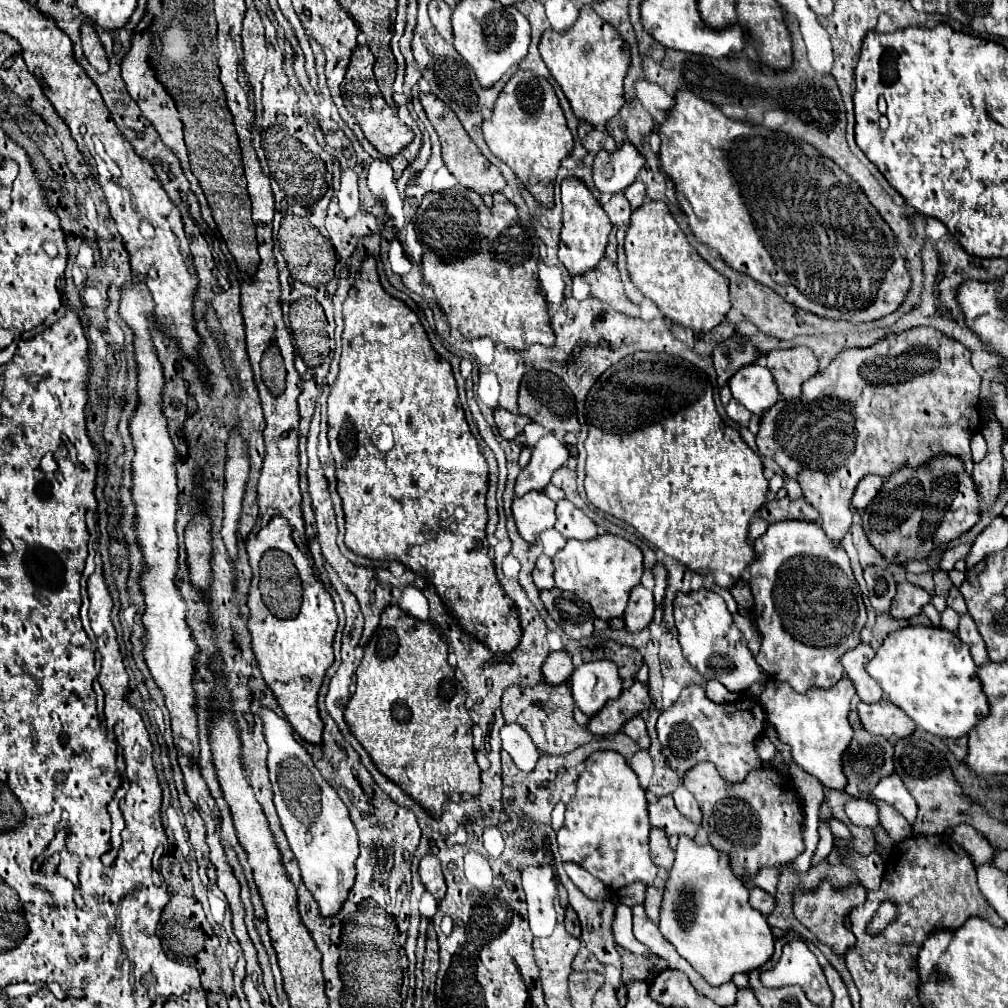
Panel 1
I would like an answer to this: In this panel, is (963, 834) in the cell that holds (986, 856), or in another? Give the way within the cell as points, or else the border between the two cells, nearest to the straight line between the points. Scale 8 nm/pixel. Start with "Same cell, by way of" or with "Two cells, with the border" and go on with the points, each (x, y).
Same cell, by way of (972, 846)

